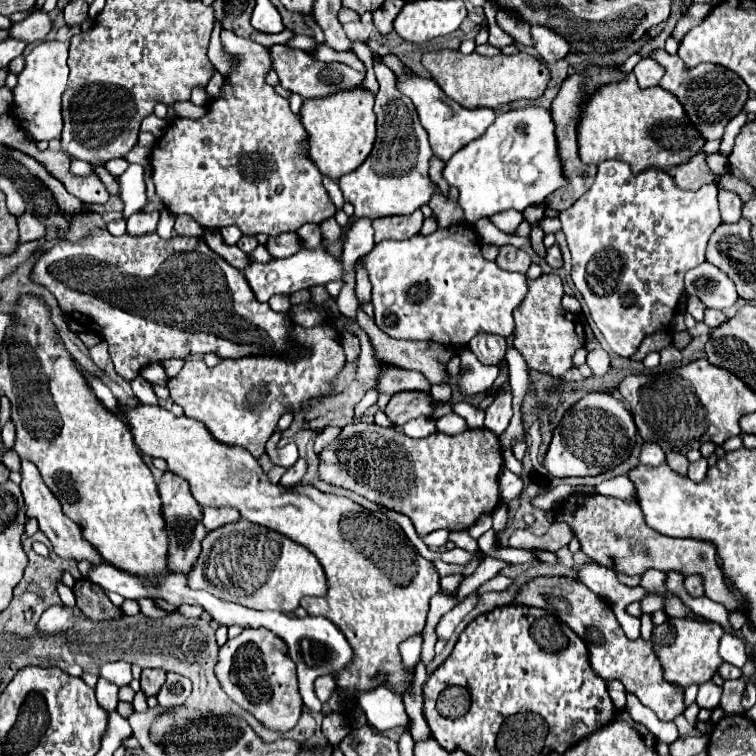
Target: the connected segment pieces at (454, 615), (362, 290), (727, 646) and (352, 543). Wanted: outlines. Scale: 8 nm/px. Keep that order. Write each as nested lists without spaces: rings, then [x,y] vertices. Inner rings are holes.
[[[477,592],[465,596],[453,610],[449,610],[449,612],[441,618],[441,622],[439,622],[439,626],[437,626],[437,636],[439,636],[439,638],[449,638],[449,636],[453,634],[453,630],[457,628],[457,624],[475,608],[475,604],[477,604]]]
[[[357,268],[357,298],[359,302],[371,300],[371,282],[367,272],[363,272],[363,268]]]
[[[725,634],[721,638],[721,648],[719,648],[719,654],[723,658],[723,662],[729,662],[737,668],[743,668],[743,664],[747,662],[747,654],[745,654],[745,646],[741,640],[737,640],[735,636],[729,636]]]
[[[119,404],[117,412],[129,426],[137,448],[145,456],[163,458],[171,474],[187,480],[191,496],[201,506],[233,506],[241,512],[245,520],[281,532],[283,536],[309,548],[319,558],[329,580],[329,592],[321,598],[303,598],[301,606],[311,616],[323,616],[331,620],[345,634],[347,642],[355,650],[355,660],[351,660],[347,668],[333,672],[337,688],[349,694],[353,708],[361,708],[357,704],[357,696],[361,692],[375,690],[377,686],[391,686],[393,692],[397,692],[399,696],[403,696],[411,688],[413,674],[407,672],[407,668],[403,666],[399,644],[423,632],[429,600],[433,594],[439,592],[439,574],[433,568],[433,564],[415,550],[415,546],[409,542],[399,524],[395,524],[381,512],[369,512],[363,506],[351,502],[349,498],[323,494],[313,486],[283,488],[279,484],[271,484],[267,480],[267,474],[261,470],[257,460],[247,450],[239,446],[219,444],[201,422],[191,420],[187,416],[177,418],[169,410],[149,404],[137,404],[135,408]]]

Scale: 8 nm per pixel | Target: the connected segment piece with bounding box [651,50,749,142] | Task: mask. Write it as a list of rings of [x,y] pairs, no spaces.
[[[655,50],[651,58],[665,68],[665,76],[661,78],[659,86],[681,100],[687,118],[691,120],[691,124],[695,124],[703,140],[709,142],[721,138],[723,128],[729,124],[731,118],[735,118],[741,112],[747,100],[747,84],[735,72],[717,64],[699,64],[695,70],[691,70],[683,64],[679,56],[669,56],[665,50]]]

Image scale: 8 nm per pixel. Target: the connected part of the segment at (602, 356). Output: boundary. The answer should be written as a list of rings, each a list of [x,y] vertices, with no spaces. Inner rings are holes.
[[[597,348],[597,350],[589,352],[587,364],[591,366],[593,376],[603,376],[603,374],[611,368],[611,364],[609,364],[609,354],[607,354],[603,348]]]

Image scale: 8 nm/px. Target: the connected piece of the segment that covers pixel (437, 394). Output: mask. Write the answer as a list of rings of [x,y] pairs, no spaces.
[[[448,384],[441,385],[432,385],[431,387],[431,396],[435,398],[435,402],[449,402],[449,398],[451,398],[451,388],[449,388]]]

